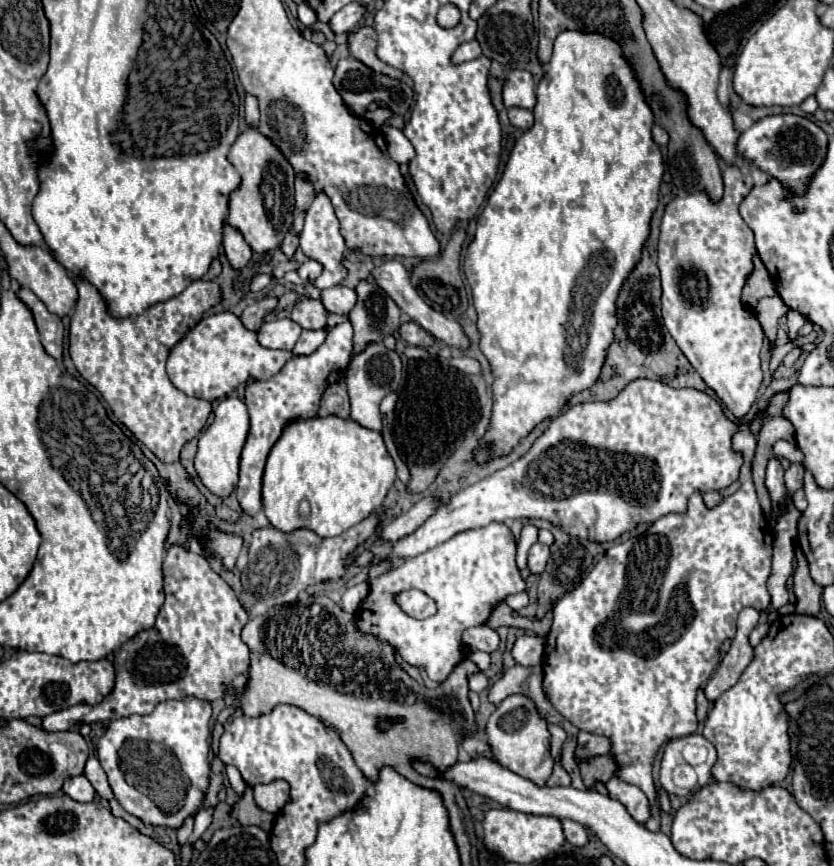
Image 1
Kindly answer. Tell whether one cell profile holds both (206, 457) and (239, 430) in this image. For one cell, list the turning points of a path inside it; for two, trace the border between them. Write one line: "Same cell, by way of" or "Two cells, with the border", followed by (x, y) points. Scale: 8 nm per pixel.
Same cell, by way of (220, 442)

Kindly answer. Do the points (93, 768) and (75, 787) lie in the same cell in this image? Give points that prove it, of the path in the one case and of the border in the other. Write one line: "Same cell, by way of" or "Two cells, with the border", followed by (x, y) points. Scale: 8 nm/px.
Two cells, with the border (82, 775), (85, 775), (85, 778), (87, 778), (87, 780), (91, 782), (96, 793)

